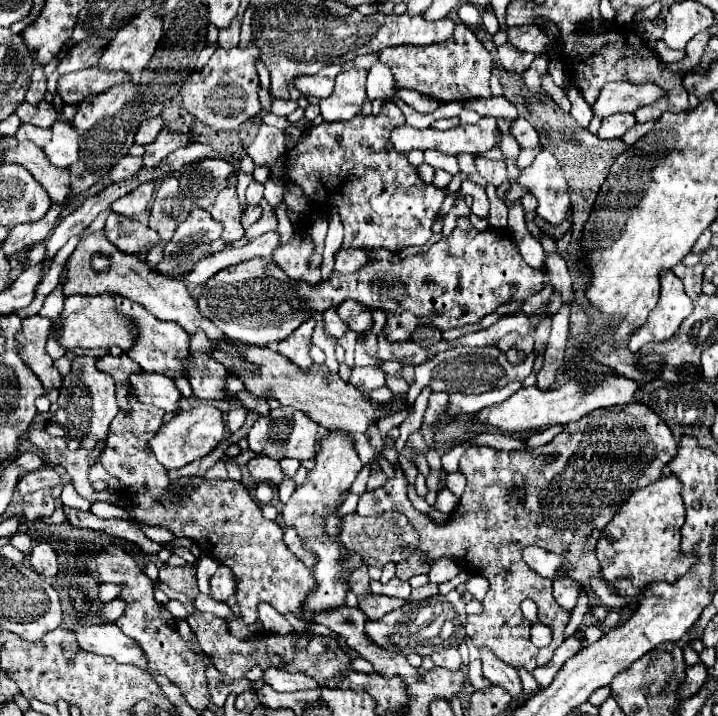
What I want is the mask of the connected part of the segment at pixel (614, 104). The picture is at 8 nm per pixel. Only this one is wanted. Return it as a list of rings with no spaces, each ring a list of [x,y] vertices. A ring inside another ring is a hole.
[[[606,82],[598,100],[590,106],[598,118],[608,118],[616,112],[636,112],[636,108],[656,102],[664,96],[656,84],[630,84],[630,82]]]

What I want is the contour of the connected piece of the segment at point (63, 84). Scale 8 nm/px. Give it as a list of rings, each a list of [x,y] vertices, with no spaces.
[[[92,68],[60,76],[58,88],[64,104],[78,104],[88,96],[100,94],[112,86],[121,84],[125,79],[126,75],[122,72],[108,73]]]

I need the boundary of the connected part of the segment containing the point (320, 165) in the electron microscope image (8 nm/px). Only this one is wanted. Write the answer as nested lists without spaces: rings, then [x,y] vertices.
[[[384,102],[382,112],[378,116],[356,116],[348,122],[322,122],[320,126],[312,126],[302,132],[298,144],[286,152],[286,180],[290,184],[298,184],[306,198],[310,198],[312,208],[310,214],[330,214],[336,212],[340,222],[344,224],[344,242],[342,248],[386,248],[398,252],[406,246],[422,246],[432,236],[434,216],[442,206],[448,190],[440,190],[434,184],[424,184],[414,166],[410,166],[404,154],[396,152],[390,142],[390,130],[404,124],[402,110]]]

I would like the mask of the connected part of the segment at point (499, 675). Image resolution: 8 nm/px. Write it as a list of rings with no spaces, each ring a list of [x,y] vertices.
[[[480,650],[480,658],[482,658],[482,672],[486,680],[508,690],[512,698],[522,696],[522,684],[520,684],[518,672],[512,666],[500,662],[490,650]]]

